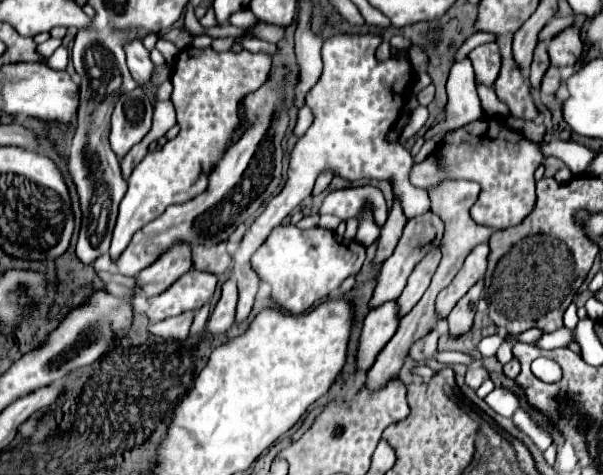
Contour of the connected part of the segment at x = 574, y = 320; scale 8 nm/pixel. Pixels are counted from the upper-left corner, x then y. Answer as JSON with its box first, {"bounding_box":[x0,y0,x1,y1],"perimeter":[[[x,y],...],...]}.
{"bounding_box":[563,303,579,330],"perimeter":[[[571,303],[569,305],[569,309],[566,309],[563,316],[563,325],[569,330],[573,330],[577,323],[579,322],[579,318],[577,315],[577,306],[575,303]]]}

